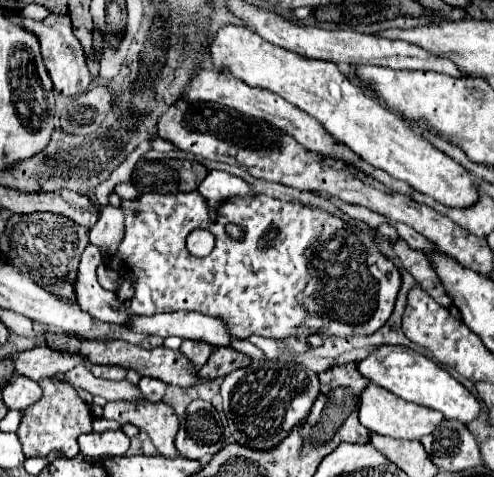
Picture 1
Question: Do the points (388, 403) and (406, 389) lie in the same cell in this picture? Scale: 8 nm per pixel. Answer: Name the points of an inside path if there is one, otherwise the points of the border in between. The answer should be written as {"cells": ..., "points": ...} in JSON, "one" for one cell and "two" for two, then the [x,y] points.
{"cells":"two","points":[[371,383],[385,388],[388,392],[399,396],[406,402],[439,410],[445,419]]}

